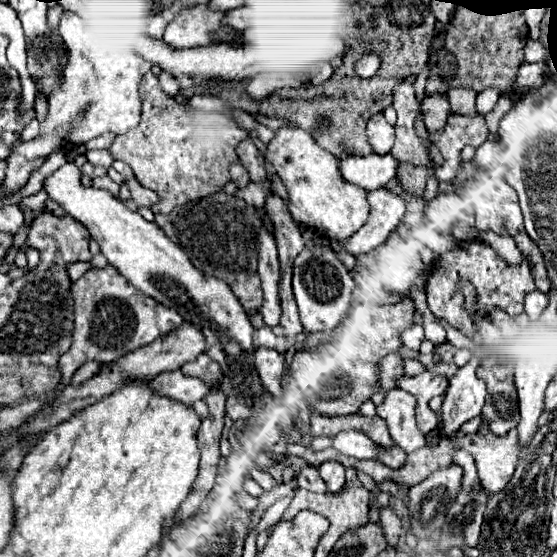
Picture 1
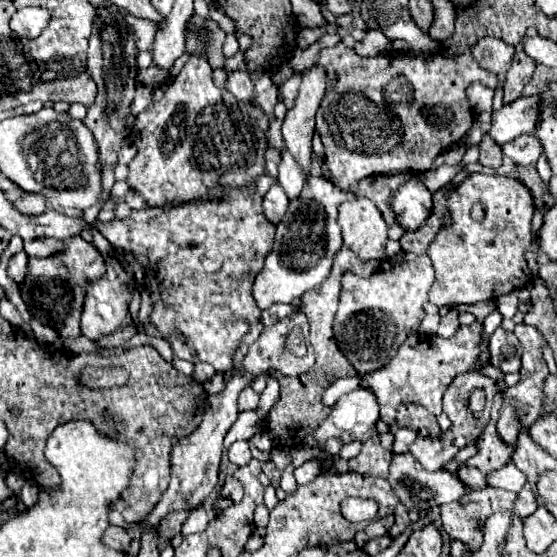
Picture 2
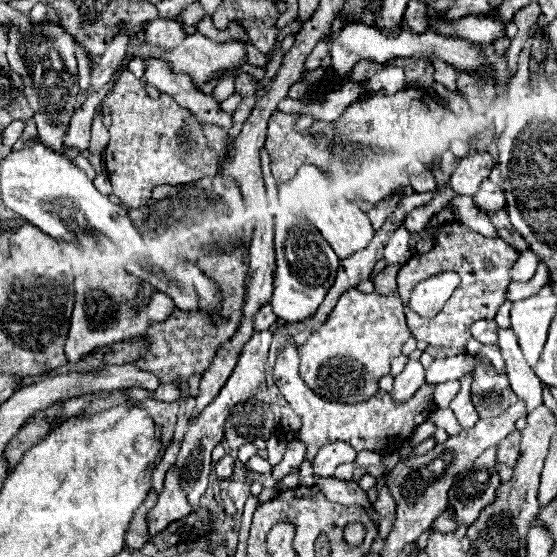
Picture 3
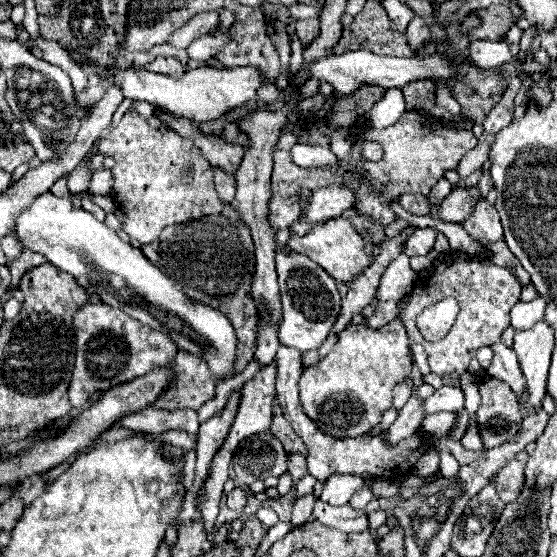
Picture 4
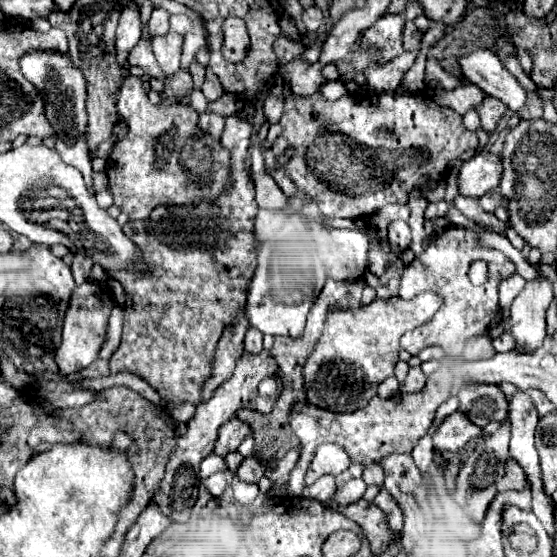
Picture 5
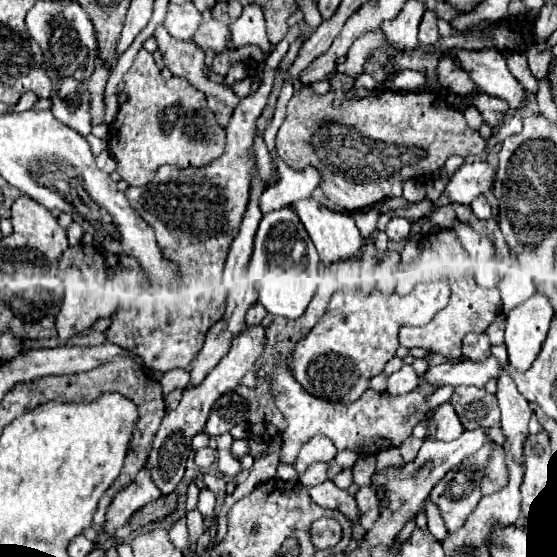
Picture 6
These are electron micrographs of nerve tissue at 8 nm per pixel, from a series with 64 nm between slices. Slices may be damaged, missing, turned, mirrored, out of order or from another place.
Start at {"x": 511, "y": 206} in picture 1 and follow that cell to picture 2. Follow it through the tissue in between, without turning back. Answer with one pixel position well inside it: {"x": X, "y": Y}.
{"x": 528, "y": 149}

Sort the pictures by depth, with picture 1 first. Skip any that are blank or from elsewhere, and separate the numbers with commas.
1, 4, 3, 6, 5, 2

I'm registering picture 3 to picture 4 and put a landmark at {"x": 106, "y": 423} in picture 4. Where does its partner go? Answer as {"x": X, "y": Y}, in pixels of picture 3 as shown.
{"x": 100, "y": 379}

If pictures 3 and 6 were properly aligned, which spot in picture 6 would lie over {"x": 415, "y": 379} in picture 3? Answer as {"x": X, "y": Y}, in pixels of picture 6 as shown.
{"x": 401, "y": 385}

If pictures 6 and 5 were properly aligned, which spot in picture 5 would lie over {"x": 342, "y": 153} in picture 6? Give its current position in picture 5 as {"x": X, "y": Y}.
{"x": 340, "y": 163}

